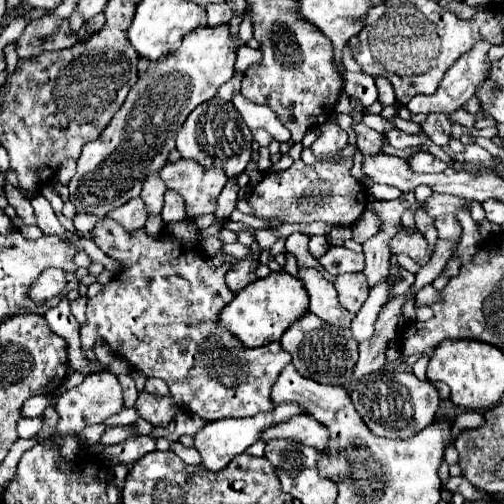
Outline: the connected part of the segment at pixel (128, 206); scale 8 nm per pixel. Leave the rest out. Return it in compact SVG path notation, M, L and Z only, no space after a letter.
M135 197L131 201L127 201L123 207L111 211L109 215L111 219L115 219L119 225L127 227L127 231L135 231L139 227L143 227L143 223L147 221L149 213L145 209L145 203L141 197Z

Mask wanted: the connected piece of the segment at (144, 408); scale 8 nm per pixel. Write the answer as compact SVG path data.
M143 391L143 393L139 393L135 409L137 409L139 417L145 419L147 423L151 423L153 427L167 427L179 407L175 405L175 401L171 397L157 397L157 395Z

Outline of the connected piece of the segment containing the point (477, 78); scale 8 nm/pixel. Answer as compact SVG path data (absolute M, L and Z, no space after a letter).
M479 43L479 47L473 47L471 51L467 51L467 55L461 55L453 63L453 67L447 71L447 75L443 77L437 91L433 95L427 95L427 97L415 95L415 99L411 99L407 103L407 109L411 113L445 113L445 115L457 111L467 99L471 99L475 95L475 87L479 87L479 83L483 83L489 67L491 67L491 63L487 61L487 51L489 49L491 49L489 43Z

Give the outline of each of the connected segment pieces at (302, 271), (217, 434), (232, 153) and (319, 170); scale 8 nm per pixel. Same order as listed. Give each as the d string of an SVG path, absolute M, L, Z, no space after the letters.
M299 267L299 277L311 297L309 311L315 313L319 319L335 325L335 327L349 327L353 317L345 307L341 307L337 299L335 287L323 279L323 275L313 267Z
M277 405L275 411L271 411L271 415L253 415L253 417L229 417L229 419L219 419L215 423L207 423L197 435L195 435L195 449L199 451L201 455L201 465L209 471L221 471L223 467L229 465L229 461L237 455L241 455L251 443L259 441L259 435L265 427L269 425L275 425L275 423L281 423L281 421L287 421L291 419L293 415L299 415L303 413L299 407L295 405Z
M221 97L209 99L193 109L177 133L177 149L181 151L183 159L195 159L203 167L223 167L227 177L237 177L247 167L251 161L251 143L253 135L243 123L239 111L235 111L231 101Z
M351 159L317 161L311 167L295 161L289 169L263 177L253 189L249 205L257 211L257 217L265 221L277 217L283 223L325 221L329 225L353 225L365 211L365 187L353 179L351 165Z

